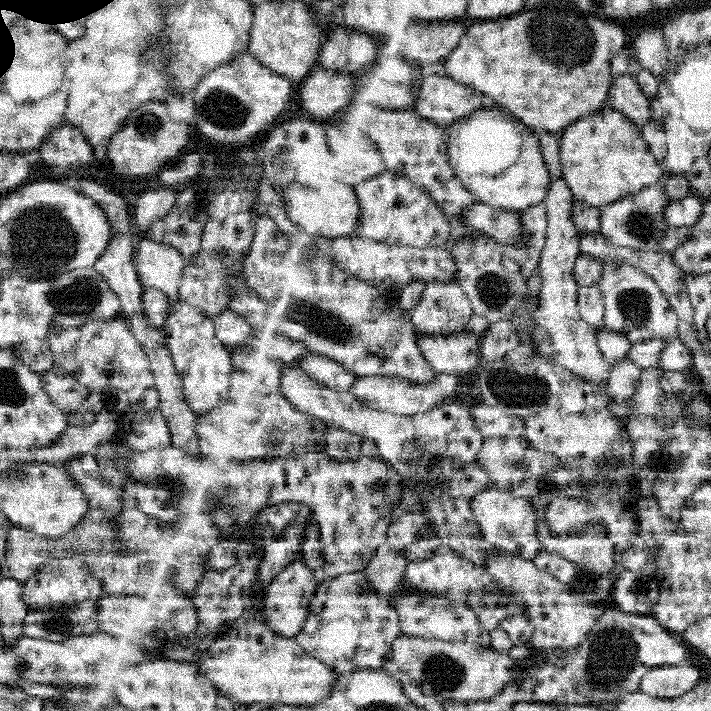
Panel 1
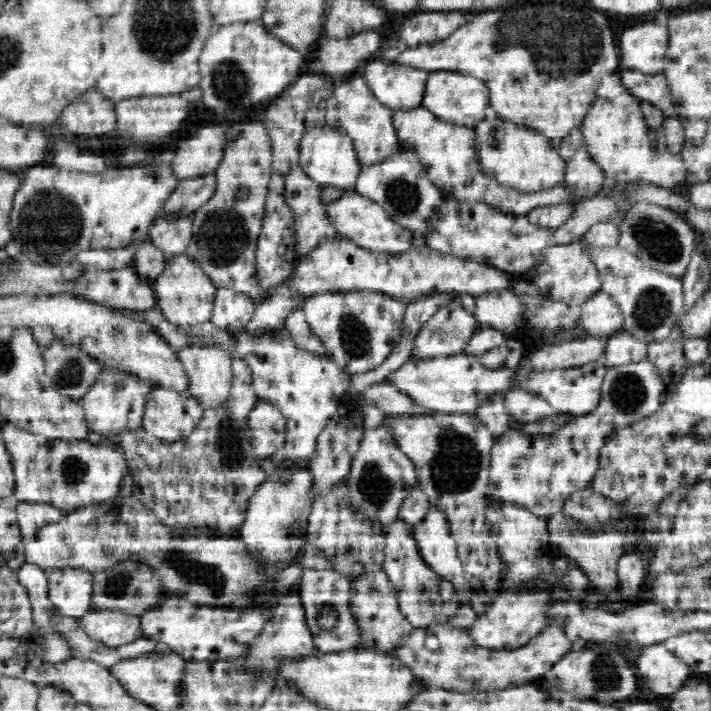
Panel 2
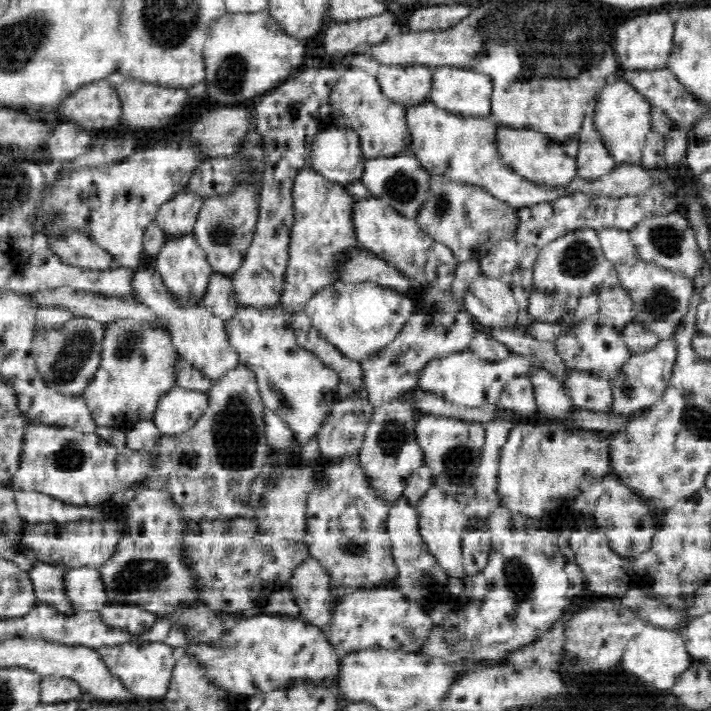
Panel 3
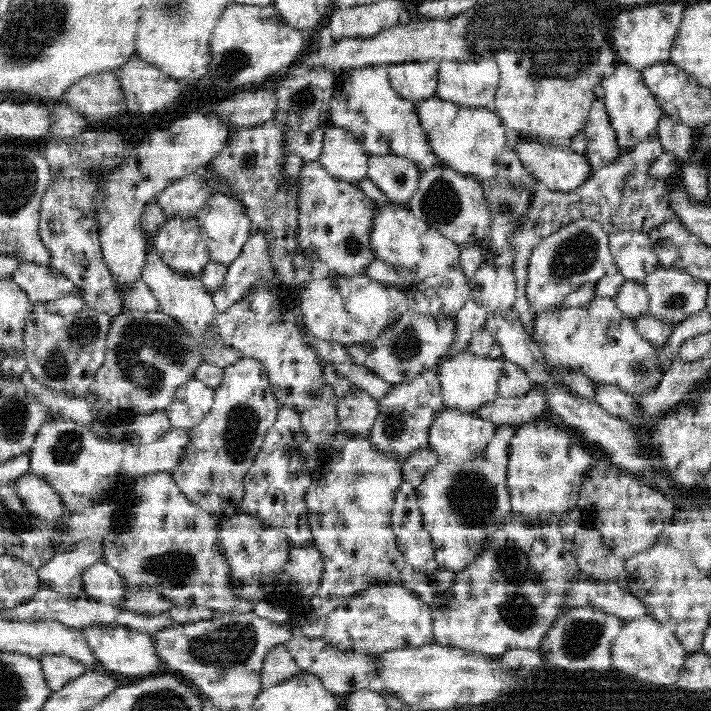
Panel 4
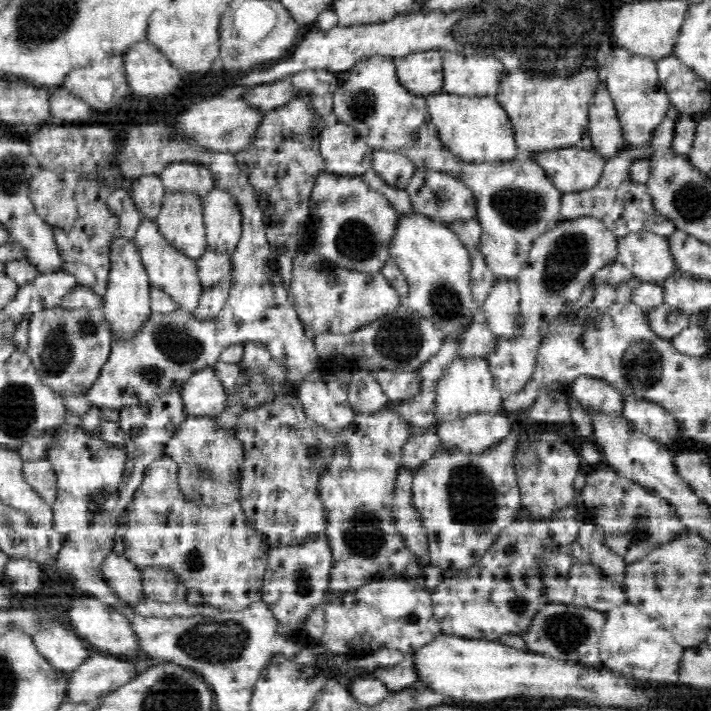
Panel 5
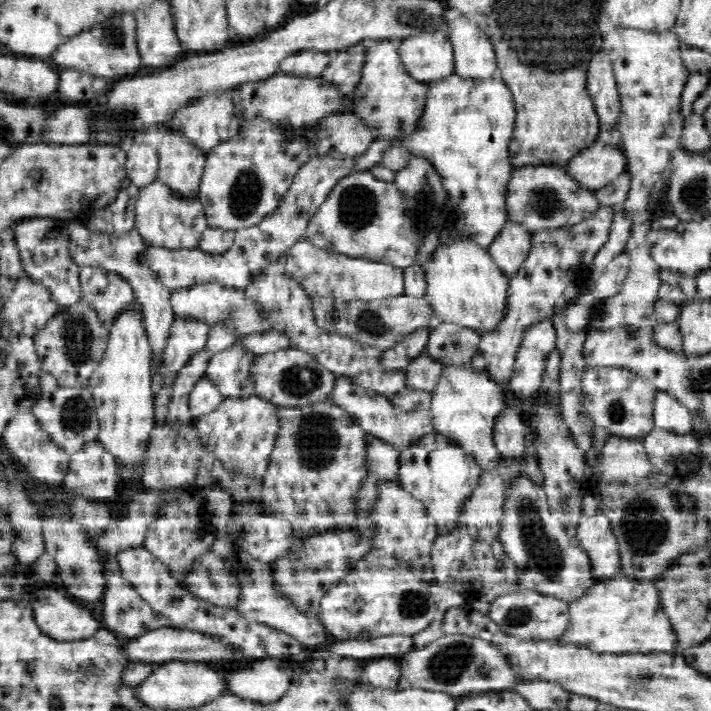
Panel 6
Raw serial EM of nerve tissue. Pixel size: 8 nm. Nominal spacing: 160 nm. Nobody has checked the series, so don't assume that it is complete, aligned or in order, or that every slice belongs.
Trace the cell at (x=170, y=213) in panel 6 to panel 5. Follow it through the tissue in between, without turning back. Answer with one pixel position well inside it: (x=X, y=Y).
(x=168, y=269)

